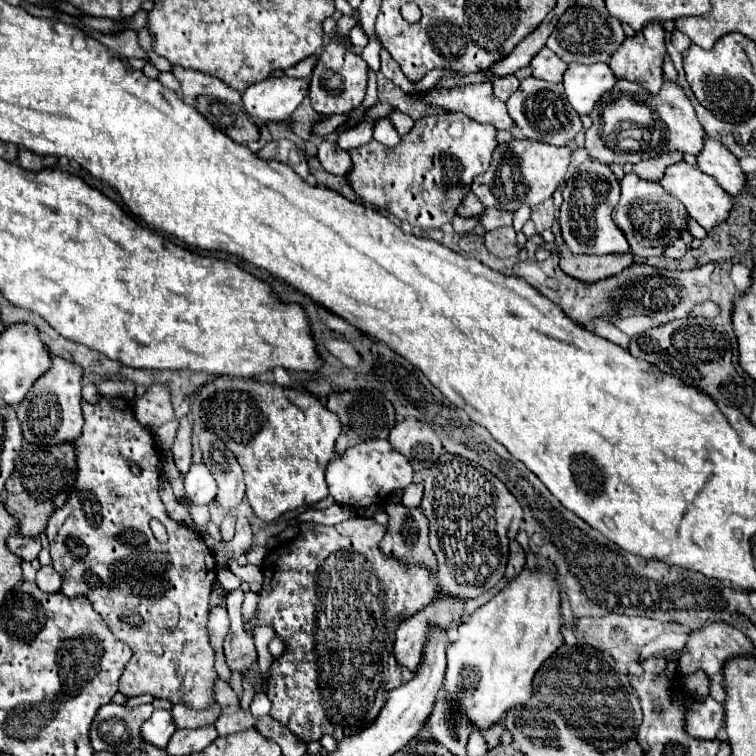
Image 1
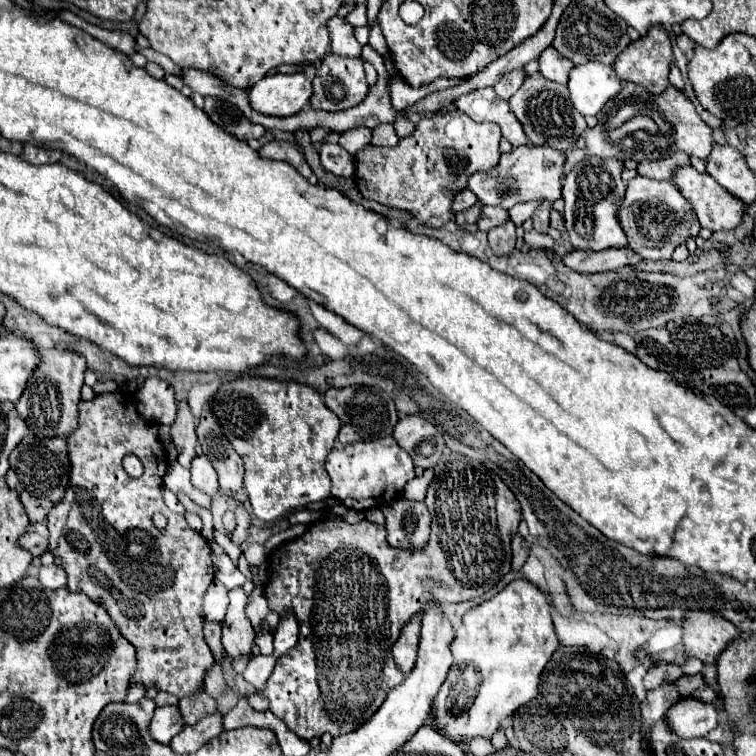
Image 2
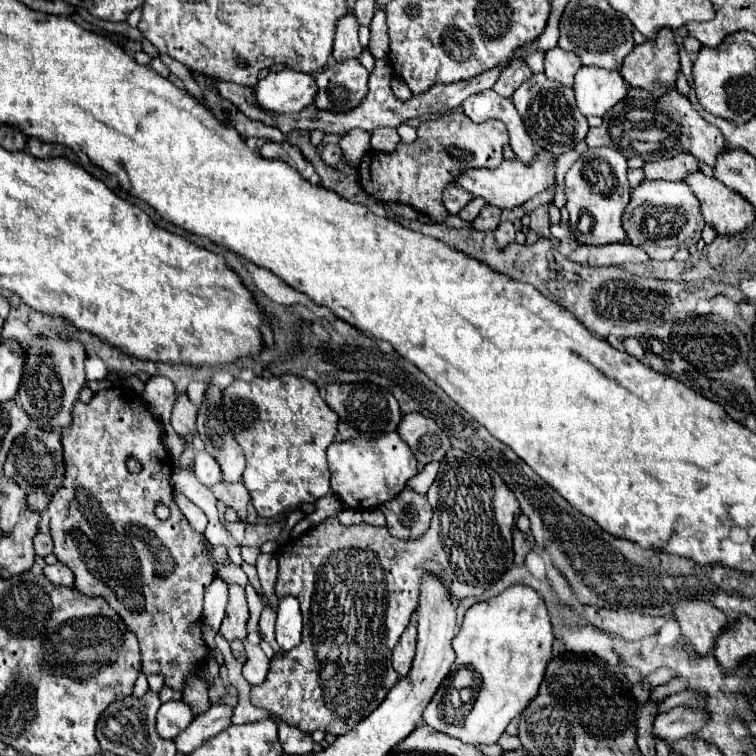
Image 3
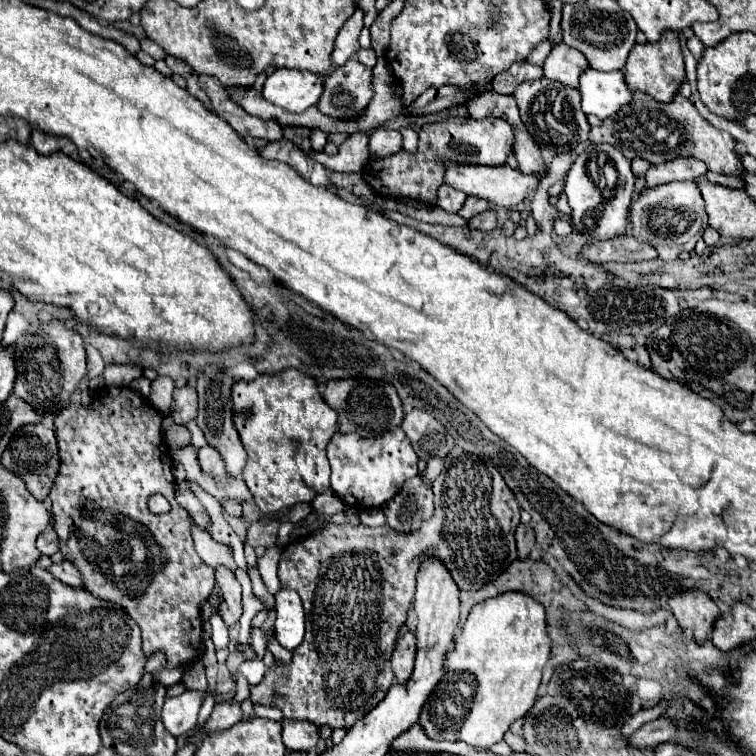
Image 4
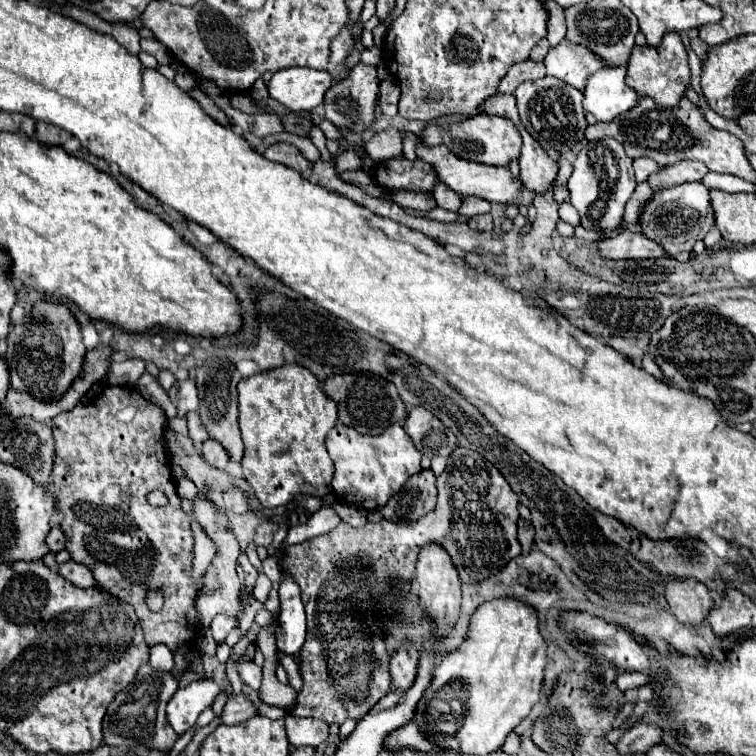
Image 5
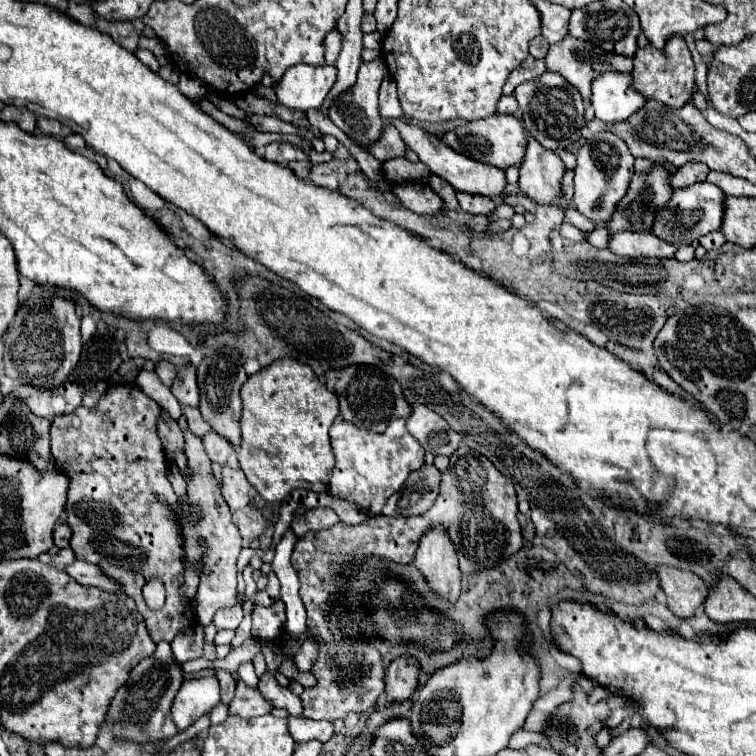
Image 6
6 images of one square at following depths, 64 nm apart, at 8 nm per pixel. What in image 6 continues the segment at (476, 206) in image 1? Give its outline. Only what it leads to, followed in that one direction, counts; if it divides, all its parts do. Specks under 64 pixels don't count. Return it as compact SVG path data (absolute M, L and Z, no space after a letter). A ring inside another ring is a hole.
M430 174L430 176L428 176L428 186L432 186L432 190L438 192L438 194L444 198L444 208L446 208L446 210L448 210L448 208L456 210L456 208L460 206L458 200L456 200L456 190L454 190L446 180L438 178L436 174Z

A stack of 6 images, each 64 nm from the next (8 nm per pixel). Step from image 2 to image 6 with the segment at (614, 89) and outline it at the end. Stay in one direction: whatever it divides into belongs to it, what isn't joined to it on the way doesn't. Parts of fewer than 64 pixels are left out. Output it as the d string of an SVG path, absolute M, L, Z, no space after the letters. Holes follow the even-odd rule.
M602 74L592 82L592 108L606 124L624 122L646 104L646 98L632 88L626 74Z

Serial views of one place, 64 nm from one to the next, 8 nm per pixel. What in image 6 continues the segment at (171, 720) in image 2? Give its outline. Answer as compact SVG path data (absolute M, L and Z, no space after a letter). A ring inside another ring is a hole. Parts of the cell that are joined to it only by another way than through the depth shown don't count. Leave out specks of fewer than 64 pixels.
M200 676L186 680L172 706L172 718L178 730L186 730L202 714L208 714L220 702L220 686L216 676Z

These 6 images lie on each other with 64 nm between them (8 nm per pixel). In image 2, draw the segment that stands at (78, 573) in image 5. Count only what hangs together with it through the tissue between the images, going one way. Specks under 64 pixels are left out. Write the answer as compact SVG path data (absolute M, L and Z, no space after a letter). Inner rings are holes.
M42 566L38 578L40 578L42 586L48 586L48 588L52 588L52 590L62 588L62 586L66 586L66 582L68 582L66 572L64 572L60 566Z

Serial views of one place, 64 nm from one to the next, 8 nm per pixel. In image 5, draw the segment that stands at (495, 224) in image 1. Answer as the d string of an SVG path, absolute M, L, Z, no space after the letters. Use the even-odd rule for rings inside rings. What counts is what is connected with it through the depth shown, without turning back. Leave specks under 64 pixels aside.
M480 214L480 216L472 216L468 220L468 226L472 230L480 230L480 232L490 232L492 230L492 216L490 214Z

